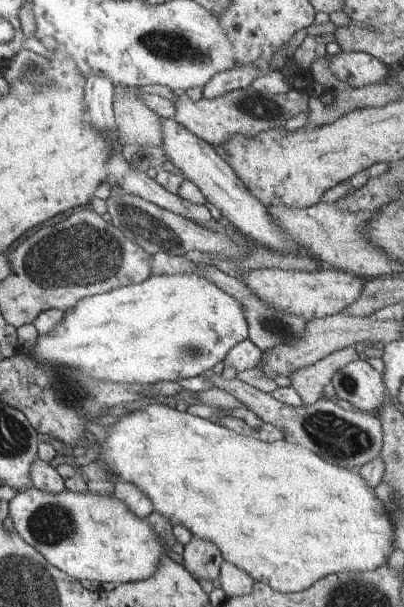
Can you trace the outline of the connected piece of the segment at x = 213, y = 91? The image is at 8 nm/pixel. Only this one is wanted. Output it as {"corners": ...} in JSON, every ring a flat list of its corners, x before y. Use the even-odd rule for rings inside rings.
{"corners":[[247,65,218,72,204,84,204,96,215,98,232,90,250,88,251,83,257,78,256,70,257,67]]}

